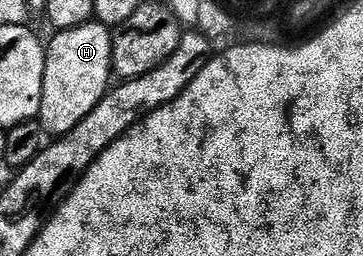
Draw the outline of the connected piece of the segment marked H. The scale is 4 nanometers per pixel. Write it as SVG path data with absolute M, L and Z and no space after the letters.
M94 19L85 25L62 29L52 34L45 50L43 99L39 120L41 128L50 138L56 139L70 133L94 107L102 101L111 88L113 64L113 35L108 25Z

